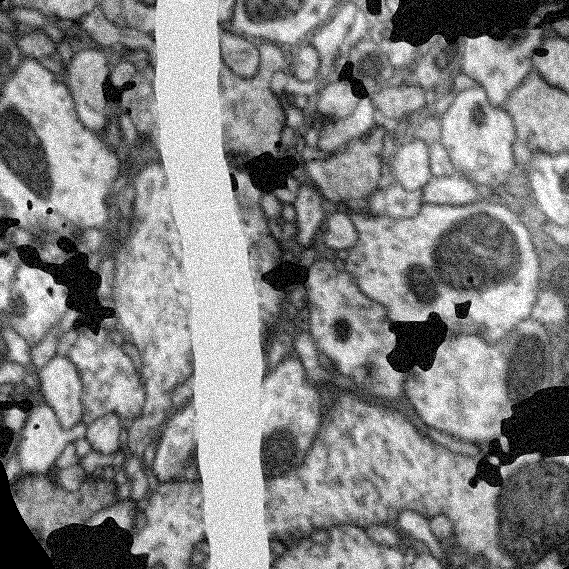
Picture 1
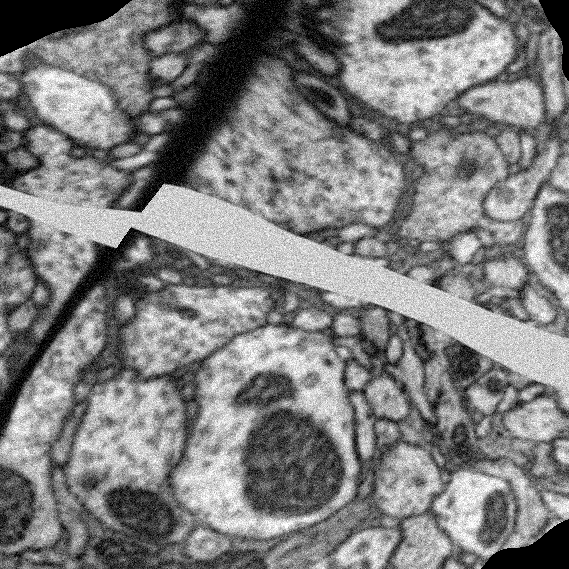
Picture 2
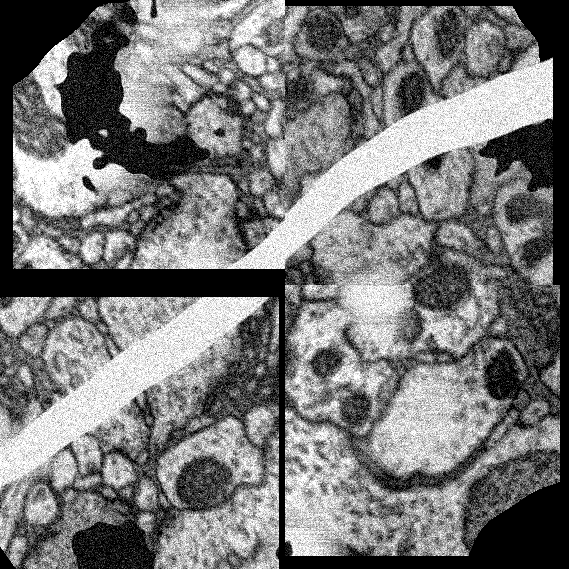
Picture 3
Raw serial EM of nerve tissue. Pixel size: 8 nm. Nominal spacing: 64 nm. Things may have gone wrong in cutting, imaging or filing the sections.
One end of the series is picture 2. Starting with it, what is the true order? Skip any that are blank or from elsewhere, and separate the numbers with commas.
2, 1, 3

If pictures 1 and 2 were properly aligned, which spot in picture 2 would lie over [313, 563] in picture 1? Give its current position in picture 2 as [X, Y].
[0, 250]

